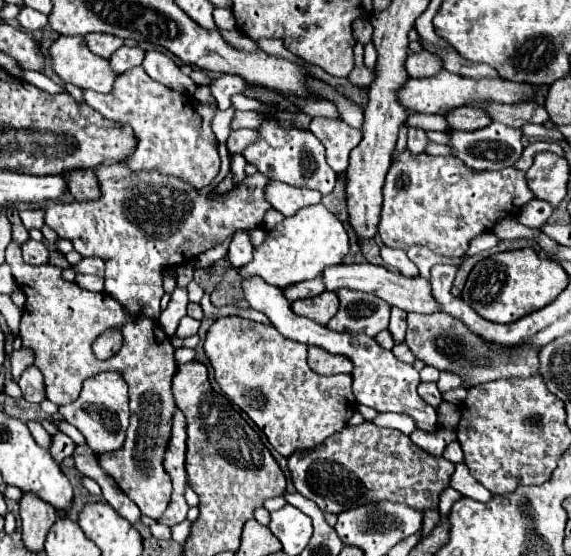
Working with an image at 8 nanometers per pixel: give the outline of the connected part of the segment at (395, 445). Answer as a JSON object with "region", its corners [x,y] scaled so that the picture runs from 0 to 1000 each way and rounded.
{"region":[[[648,757],[602,768],[553,808],[536,811],[536,818],[518,811],[504,826],[504,840],[518,883],[546,897],[564,919],[585,926],[658,901],[694,901],[736,919],[764,912],[771,887],[785,876],[795,851],[795,833],[778,822],[757,822],[729,804],[715,782],[658,768]]]}

